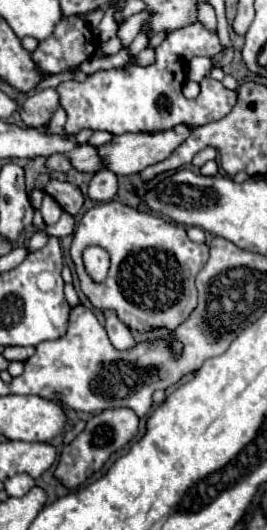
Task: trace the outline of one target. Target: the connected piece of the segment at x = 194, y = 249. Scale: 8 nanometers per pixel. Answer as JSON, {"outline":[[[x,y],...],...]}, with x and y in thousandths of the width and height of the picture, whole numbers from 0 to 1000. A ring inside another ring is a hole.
{"outline":[[[401,381],[326,396],[281,430],[266,487],[288,506],[303,551],[371,589],[423,585],[491,623],[566,626],[625,619],[640,634],[670,611],[738,581],[730,521],[783,487],[775,460],[730,460],[700,449],[693,430],[625,419],[603,408],[528,400],[453,381]],[[318,464],[386,464],[416,479],[416,513],[386,536],[356,536],[303,494]]]}

